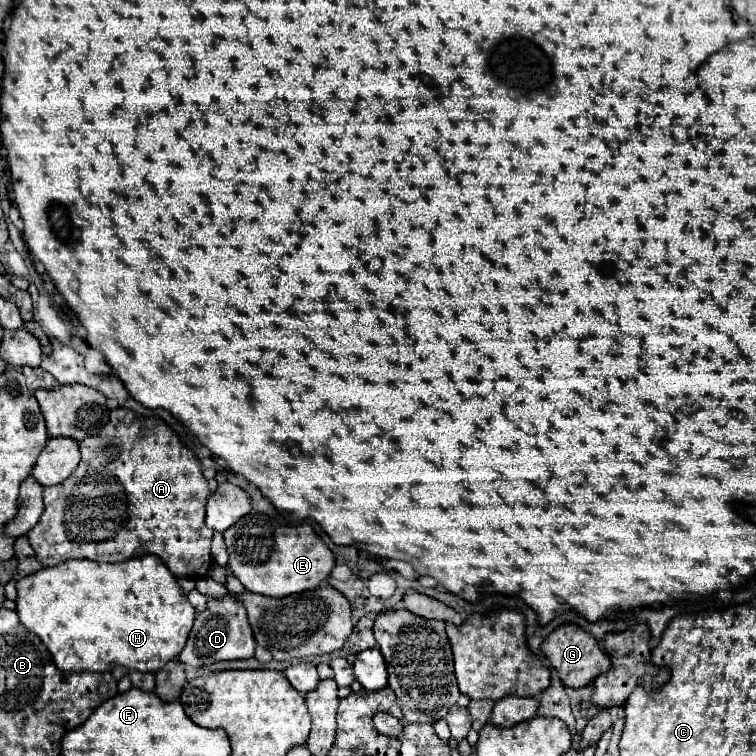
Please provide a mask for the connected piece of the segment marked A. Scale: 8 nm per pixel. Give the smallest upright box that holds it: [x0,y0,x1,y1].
[27,408,213,578]

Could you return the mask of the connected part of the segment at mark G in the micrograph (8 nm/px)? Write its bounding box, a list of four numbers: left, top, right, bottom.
[541,624,611,688]

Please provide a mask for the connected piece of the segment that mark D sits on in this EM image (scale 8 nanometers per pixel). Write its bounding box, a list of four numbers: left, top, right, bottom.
[177,594,255,668]

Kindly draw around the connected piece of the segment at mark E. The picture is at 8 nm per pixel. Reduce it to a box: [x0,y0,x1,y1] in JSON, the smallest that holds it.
[225,514,335,596]

